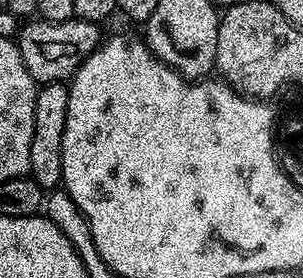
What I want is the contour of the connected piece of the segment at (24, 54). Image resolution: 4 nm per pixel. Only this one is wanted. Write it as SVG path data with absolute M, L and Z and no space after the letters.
M34 18L19 27L16 43L20 58L24 58L24 66L34 81L39 85L56 84L69 81L78 67L97 50L104 39L103 33L98 31L99 25L87 20L75 18L68 22L48 22Z

